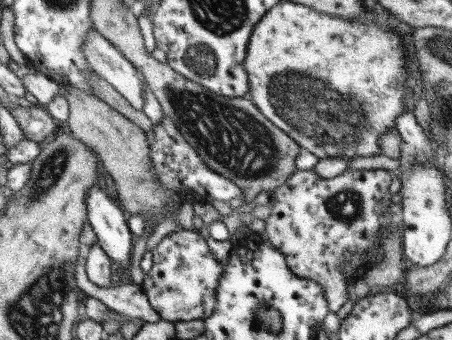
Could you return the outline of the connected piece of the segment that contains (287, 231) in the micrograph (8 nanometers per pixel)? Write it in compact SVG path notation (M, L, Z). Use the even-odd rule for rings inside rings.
M383 169L349 170L330 179L320 179L312 170L295 170L287 183L273 191L273 202L270 206L272 211L269 219L265 221L265 233L274 248L284 253L295 277L313 280L323 288L329 312L333 315L343 307L348 296L348 289L345 289L345 283L341 281L345 276L341 273L343 253L349 251L357 254L367 251L368 247L374 247L374 238L378 235L380 217L383 215L379 202L388 196L391 179L392 173Z

